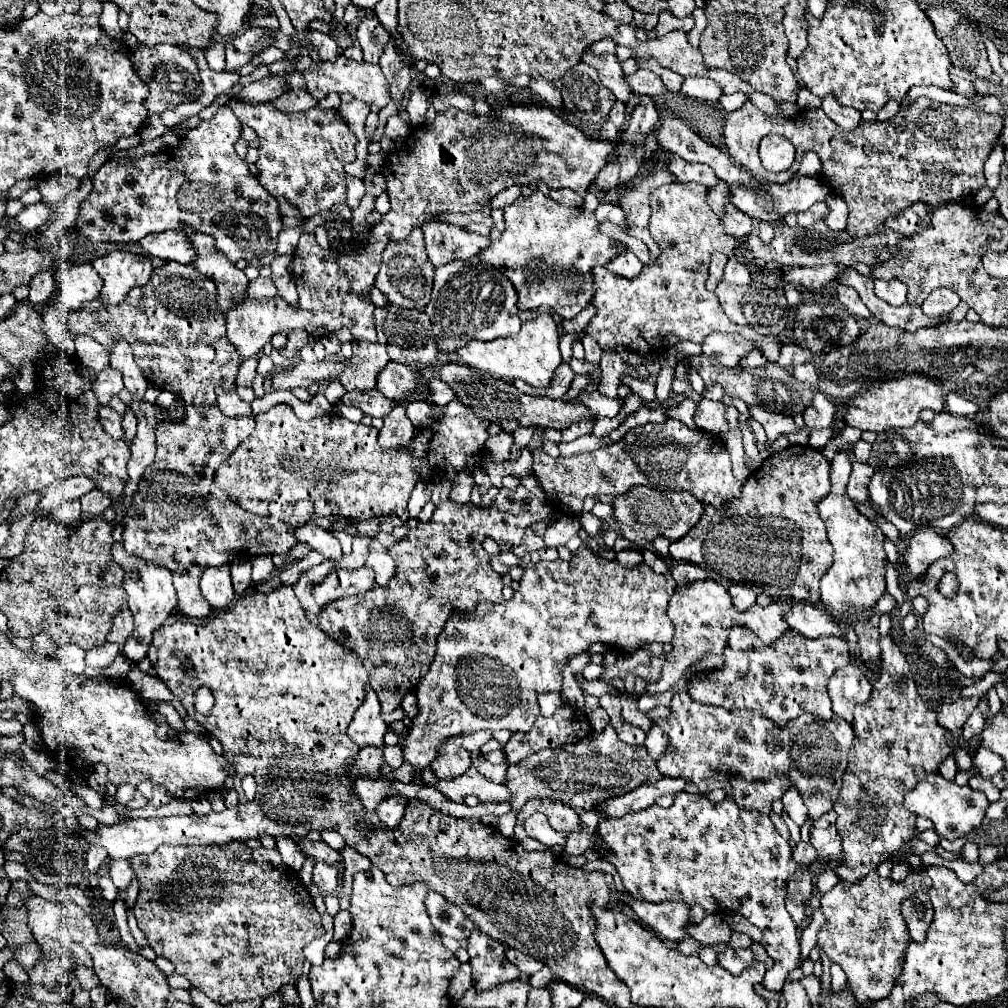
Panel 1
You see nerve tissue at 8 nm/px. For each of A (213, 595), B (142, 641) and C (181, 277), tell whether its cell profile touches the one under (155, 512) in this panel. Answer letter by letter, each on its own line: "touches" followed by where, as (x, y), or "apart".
A: touches (199, 585)
B: touches (157, 564)
C: touches (199, 405)

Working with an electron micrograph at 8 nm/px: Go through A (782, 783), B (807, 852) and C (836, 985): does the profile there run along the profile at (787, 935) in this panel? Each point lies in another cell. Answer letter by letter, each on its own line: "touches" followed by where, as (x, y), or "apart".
A: touches (748, 809)
B: touches (794, 860)
C: apart

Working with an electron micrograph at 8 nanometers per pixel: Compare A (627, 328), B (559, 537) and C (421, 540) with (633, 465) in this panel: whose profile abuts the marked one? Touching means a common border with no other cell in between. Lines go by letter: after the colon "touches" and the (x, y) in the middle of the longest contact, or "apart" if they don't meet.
A: apart
B: touches (569, 515)
C: touches (552, 507)

